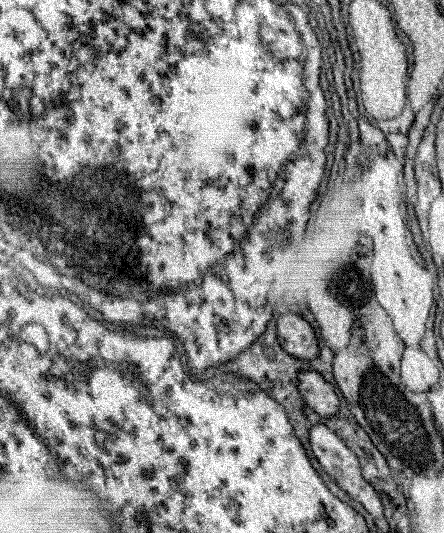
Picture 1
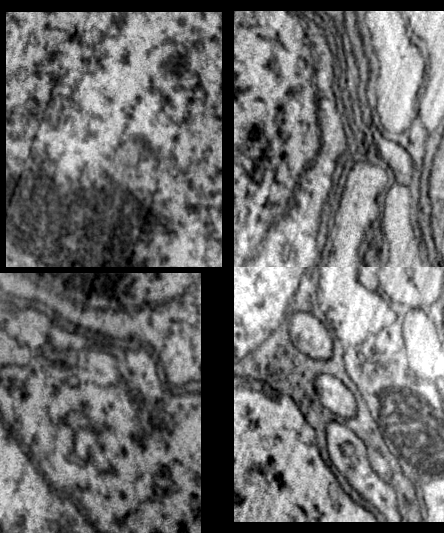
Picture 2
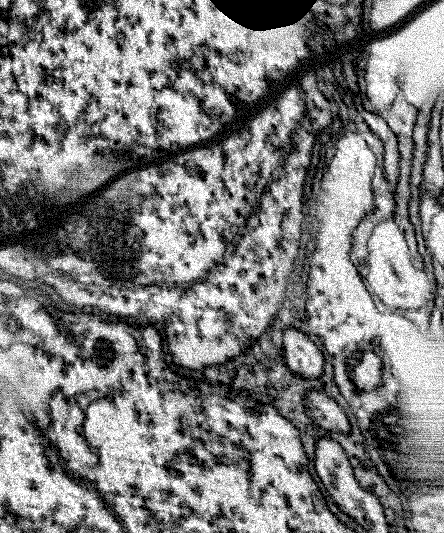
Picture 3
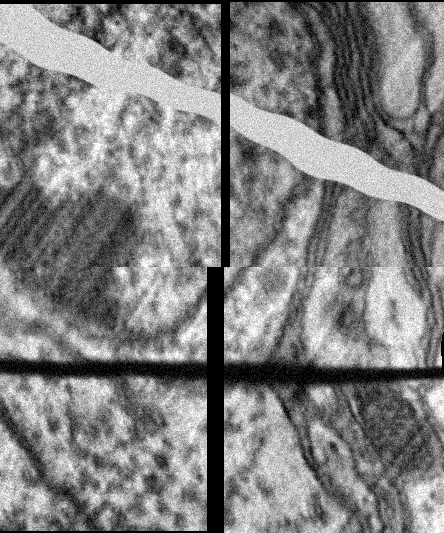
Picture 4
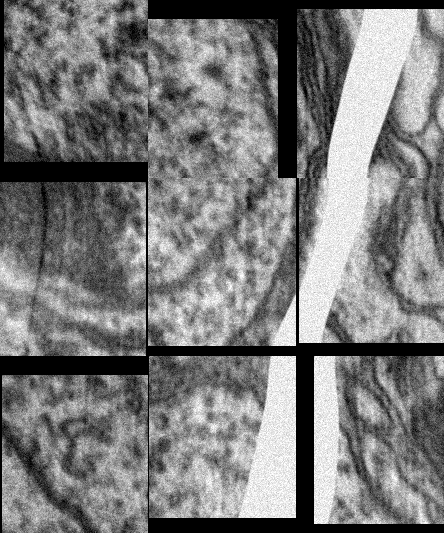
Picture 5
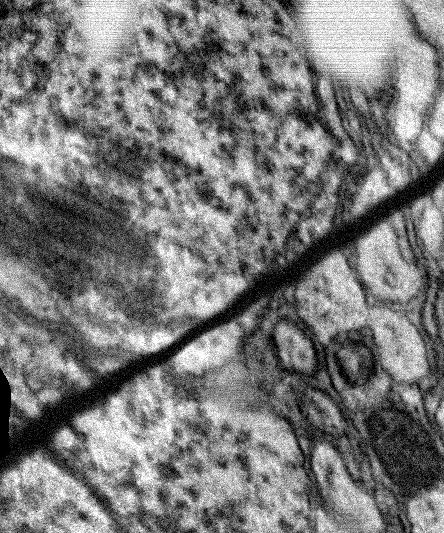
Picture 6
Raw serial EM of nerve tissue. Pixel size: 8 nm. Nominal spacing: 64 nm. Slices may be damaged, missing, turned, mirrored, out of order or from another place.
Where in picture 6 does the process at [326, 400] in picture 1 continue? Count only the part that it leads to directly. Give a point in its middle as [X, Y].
[319, 410]

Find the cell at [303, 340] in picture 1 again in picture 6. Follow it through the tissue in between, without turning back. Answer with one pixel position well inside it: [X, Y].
[297, 353]

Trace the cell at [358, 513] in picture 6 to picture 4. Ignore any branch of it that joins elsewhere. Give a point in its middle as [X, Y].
[331, 453]

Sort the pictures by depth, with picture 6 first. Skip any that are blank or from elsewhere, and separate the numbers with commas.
6, 3, 5, 2, 4, 1

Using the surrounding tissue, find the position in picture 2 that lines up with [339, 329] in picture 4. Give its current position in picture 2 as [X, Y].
[355, 285]

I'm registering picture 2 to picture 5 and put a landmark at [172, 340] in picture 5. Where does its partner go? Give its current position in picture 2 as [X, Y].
[170, 359]

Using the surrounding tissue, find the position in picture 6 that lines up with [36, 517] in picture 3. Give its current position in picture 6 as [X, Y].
[19, 496]

